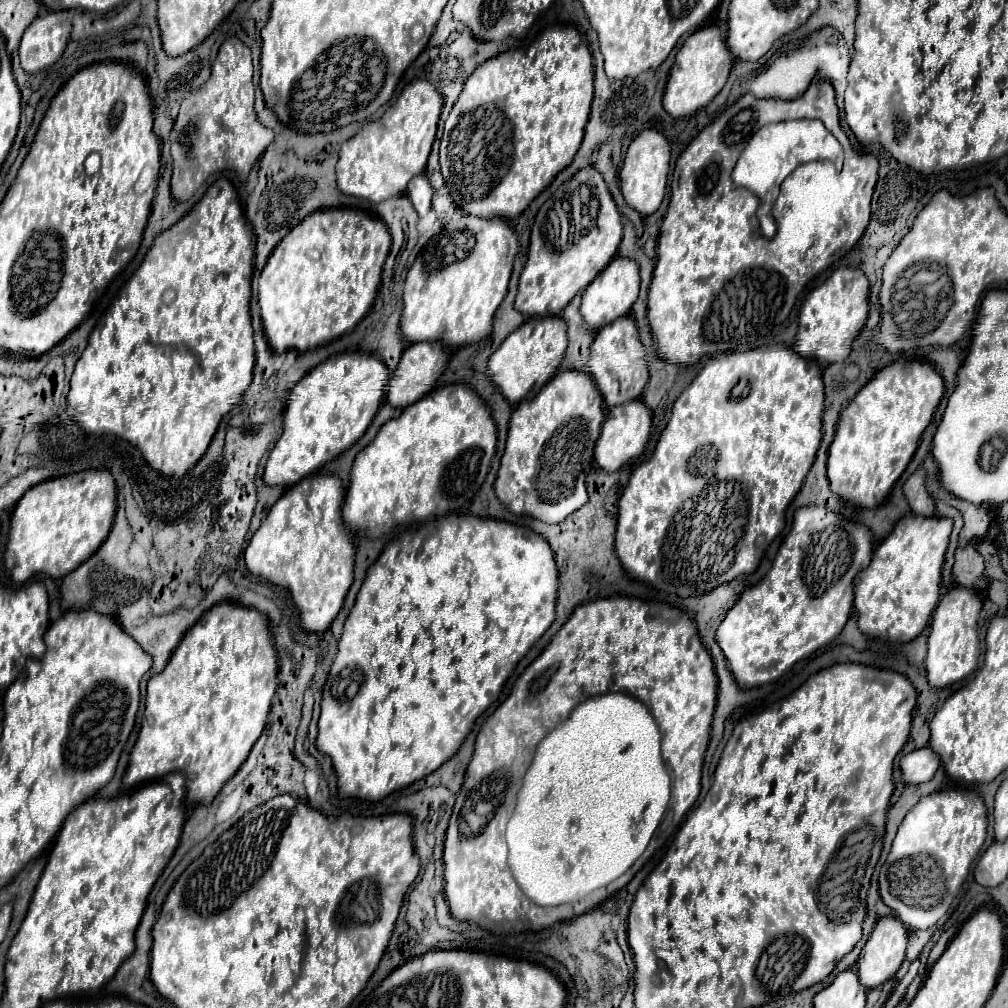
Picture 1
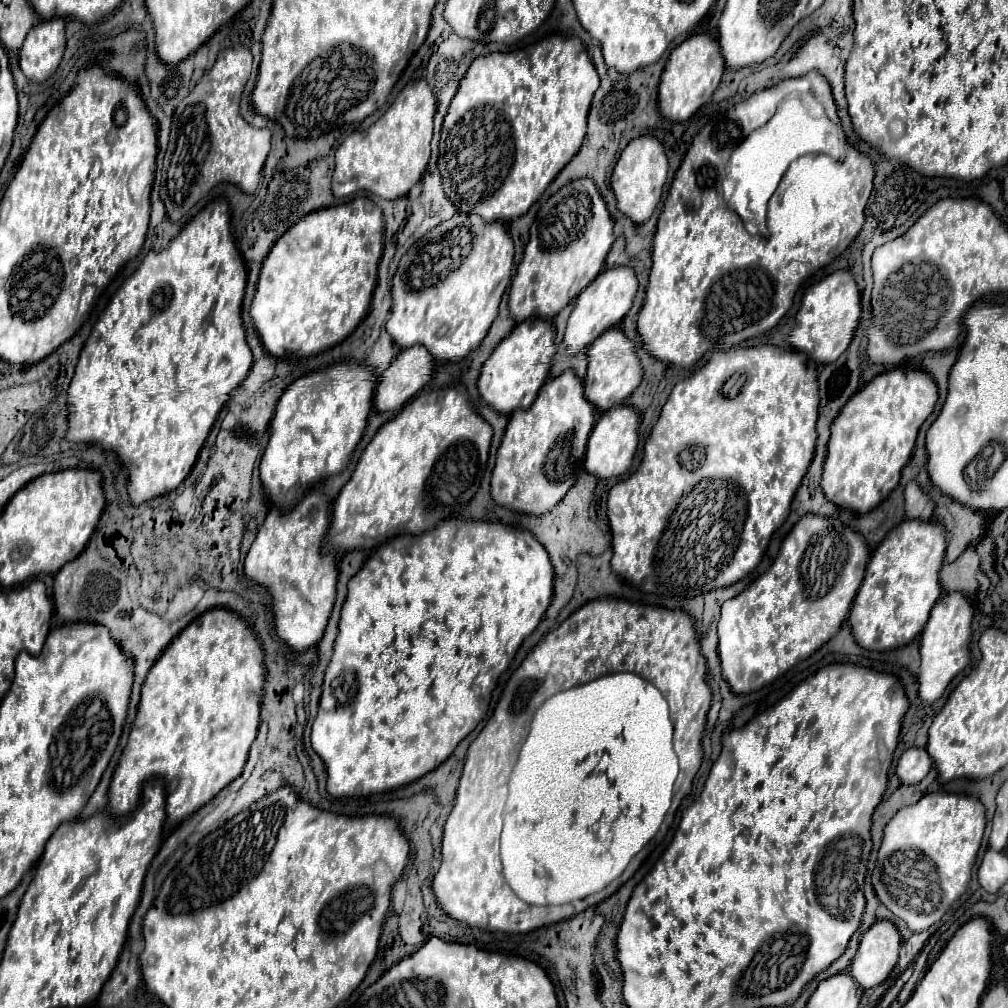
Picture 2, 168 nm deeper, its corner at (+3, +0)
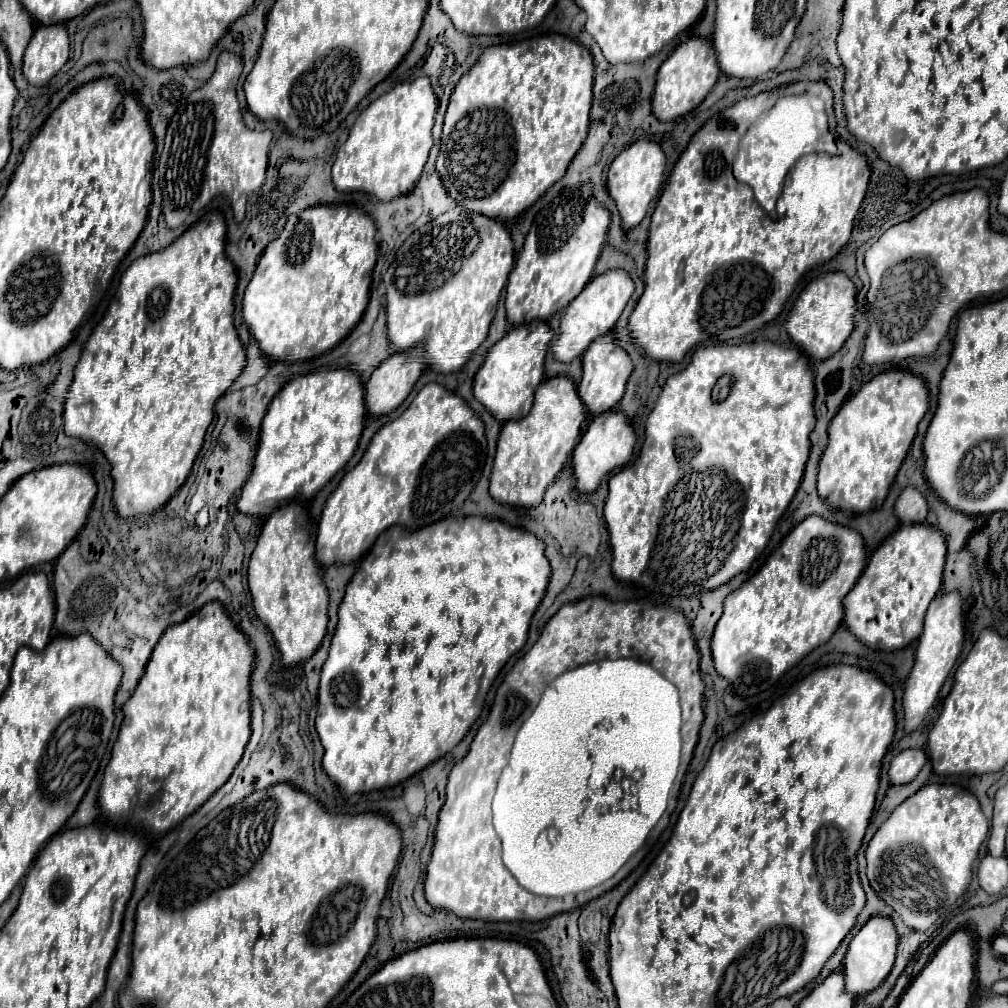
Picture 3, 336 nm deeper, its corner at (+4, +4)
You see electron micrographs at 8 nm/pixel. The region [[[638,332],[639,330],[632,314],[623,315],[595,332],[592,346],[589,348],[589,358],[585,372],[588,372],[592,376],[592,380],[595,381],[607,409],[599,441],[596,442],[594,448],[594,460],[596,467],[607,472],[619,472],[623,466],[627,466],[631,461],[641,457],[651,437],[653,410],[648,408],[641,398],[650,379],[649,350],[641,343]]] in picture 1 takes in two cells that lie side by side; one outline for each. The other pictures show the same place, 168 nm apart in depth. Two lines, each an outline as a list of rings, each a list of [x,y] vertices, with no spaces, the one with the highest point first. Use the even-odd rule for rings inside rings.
[[[632,314],[623,315],[595,332],[585,372],[595,381],[606,409],[641,398],[647,387],[650,379],[649,350],[641,343],[638,332]]]
[[[642,398],[607,409],[600,438],[594,448],[596,467],[607,472],[619,472],[623,466],[627,466],[631,461],[641,457],[650,441],[652,424],[653,410],[645,405]]]

